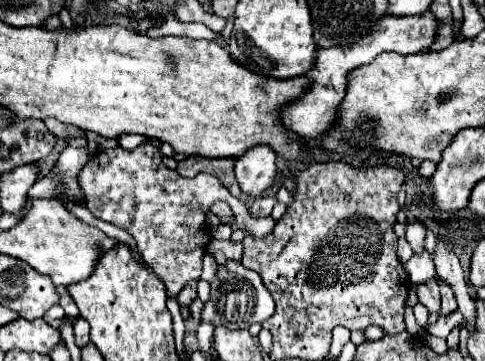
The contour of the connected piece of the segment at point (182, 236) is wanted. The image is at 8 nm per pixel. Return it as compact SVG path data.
M140 146L134 150L100 152L80 170L78 180L86 194L88 210L96 218L116 224L134 236L144 262L164 282L168 296L176 296L188 280L200 278L202 254L212 239L206 223L206 212L212 202L224 200L232 208L238 228L250 230L252 236L262 238L272 232L276 224L274 218L248 216L246 204L232 196L216 176L202 172L200 176L184 178L164 166L162 154L156 152L156 148L144 146L144 150L146 148L154 152L140 152Z

